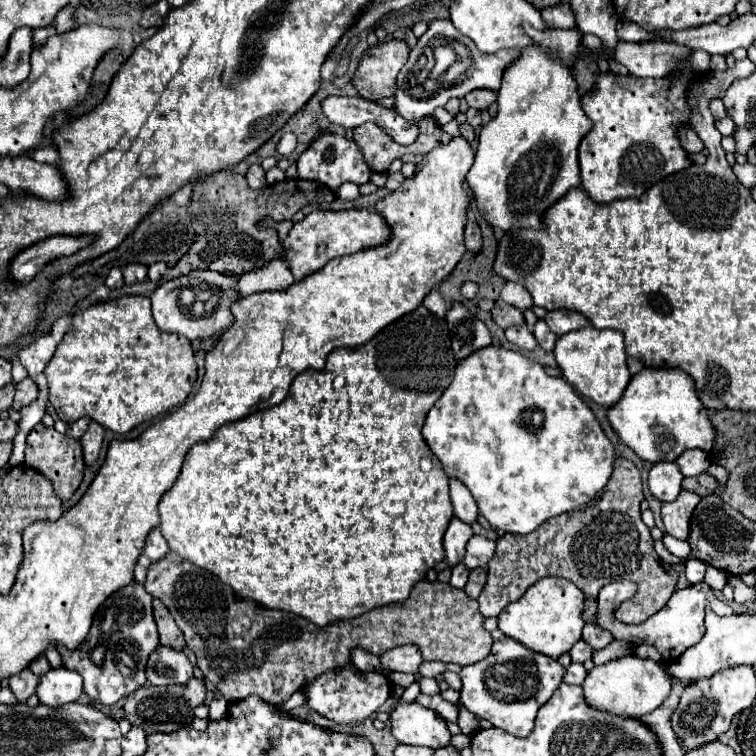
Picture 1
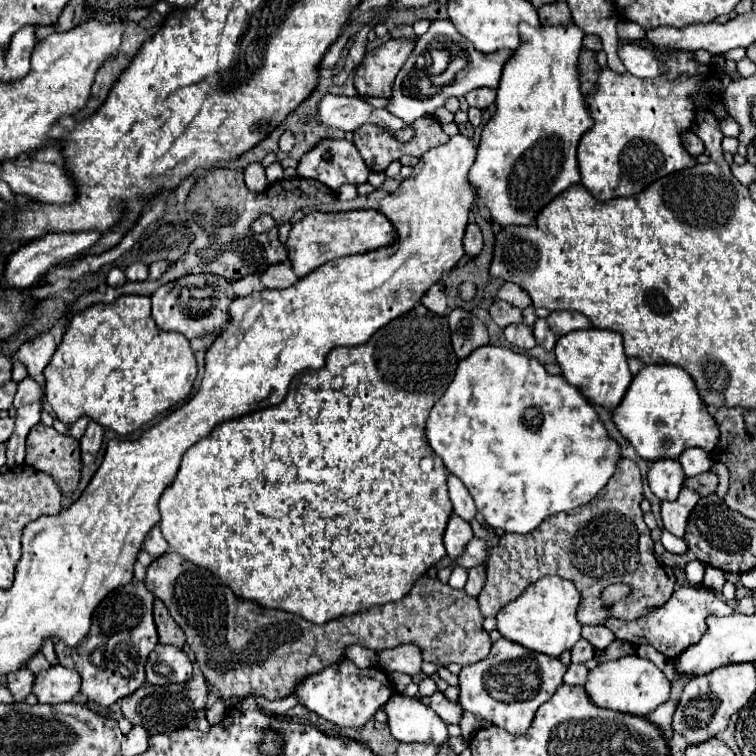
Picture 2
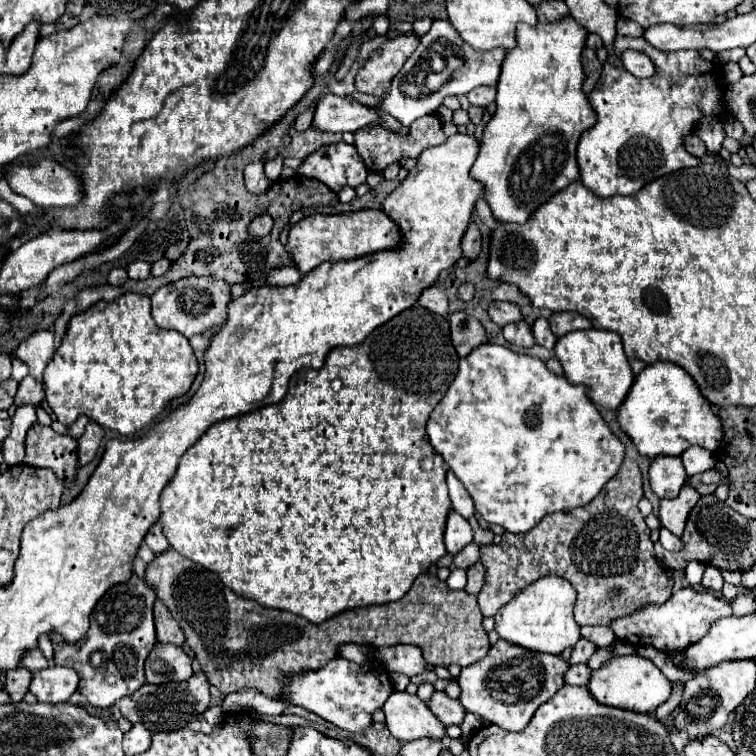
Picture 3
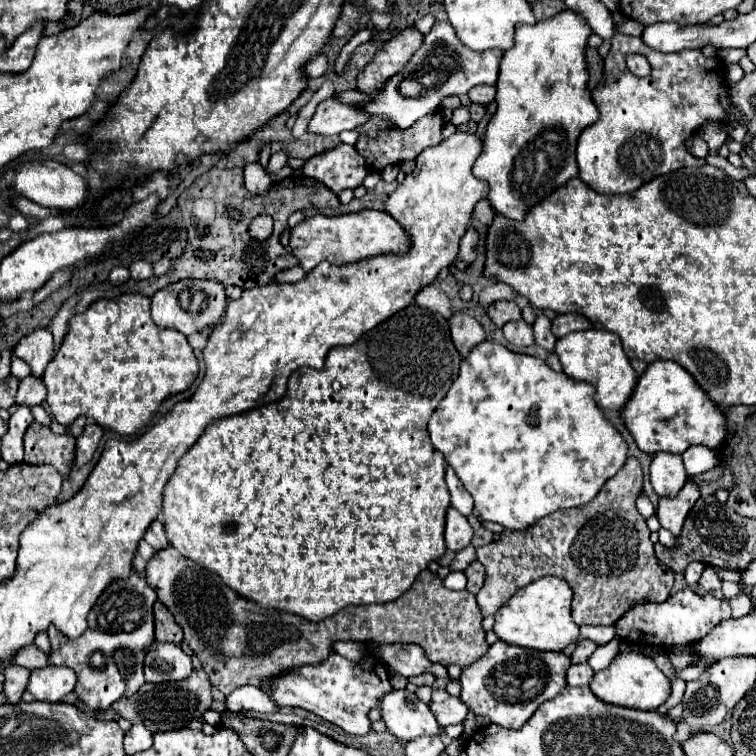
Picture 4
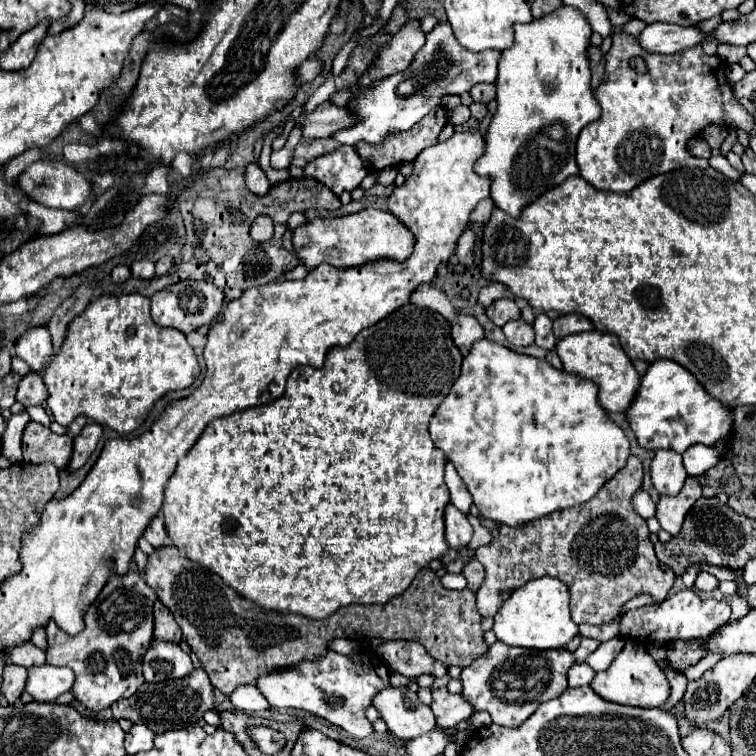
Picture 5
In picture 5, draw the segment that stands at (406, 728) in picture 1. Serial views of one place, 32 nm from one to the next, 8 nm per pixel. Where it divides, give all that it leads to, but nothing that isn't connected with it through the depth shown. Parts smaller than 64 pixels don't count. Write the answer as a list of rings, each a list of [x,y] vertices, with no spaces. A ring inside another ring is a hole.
[[[388,686],[374,696],[372,706],[380,712],[384,722],[388,722],[388,732],[406,742],[436,726],[430,706],[420,704],[416,692],[410,688]]]

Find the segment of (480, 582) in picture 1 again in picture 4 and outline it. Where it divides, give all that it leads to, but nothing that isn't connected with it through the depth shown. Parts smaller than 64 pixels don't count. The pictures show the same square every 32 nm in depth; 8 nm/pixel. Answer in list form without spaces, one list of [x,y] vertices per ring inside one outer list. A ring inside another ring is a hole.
[[[474,560],[466,570],[464,570],[464,574],[466,574],[466,578],[468,578],[468,590],[472,592],[472,594],[478,594],[478,590],[482,588],[482,584],[484,584],[484,566],[478,562],[478,560]]]

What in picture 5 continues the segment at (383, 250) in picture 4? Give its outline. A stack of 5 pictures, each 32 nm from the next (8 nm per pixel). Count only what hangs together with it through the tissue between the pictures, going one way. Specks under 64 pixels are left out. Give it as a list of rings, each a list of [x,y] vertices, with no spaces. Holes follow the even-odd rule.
[[[366,208],[358,214],[350,214],[344,218],[324,220],[318,218],[314,222],[306,222],[298,230],[294,230],[294,248],[298,258],[304,262],[306,268],[316,268],[322,262],[328,262],[338,268],[354,268],[366,262],[394,258],[396,262],[408,260],[414,248],[412,232],[392,216],[392,212],[382,212],[376,208]]]

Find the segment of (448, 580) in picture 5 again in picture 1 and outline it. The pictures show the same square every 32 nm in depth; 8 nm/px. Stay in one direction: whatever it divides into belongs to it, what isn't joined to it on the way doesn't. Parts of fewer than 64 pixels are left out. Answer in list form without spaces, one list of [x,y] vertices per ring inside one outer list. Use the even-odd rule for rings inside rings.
[[[458,564],[452,568],[452,578],[450,578],[450,586],[454,588],[464,588],[466,580],[468,580],[468,568],[464,564]]]

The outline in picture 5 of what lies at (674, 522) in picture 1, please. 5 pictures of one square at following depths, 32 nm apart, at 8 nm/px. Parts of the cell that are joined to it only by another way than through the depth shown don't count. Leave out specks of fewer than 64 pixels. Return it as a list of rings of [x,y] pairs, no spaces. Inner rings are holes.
[[[686,478],[686,484],[684,488],[680,490],[680,494],[676,496],[660,496],[658,500],[658,512],[656,512],[656,518],[660,522],[660,526],[670,532],[672,536],[676,536],[682,528],[682,522],[684,522],[684,516],[686,512],[694,506],[694,502],[702,496],[702,488],[700,488],[700,482],[698,478]]]

